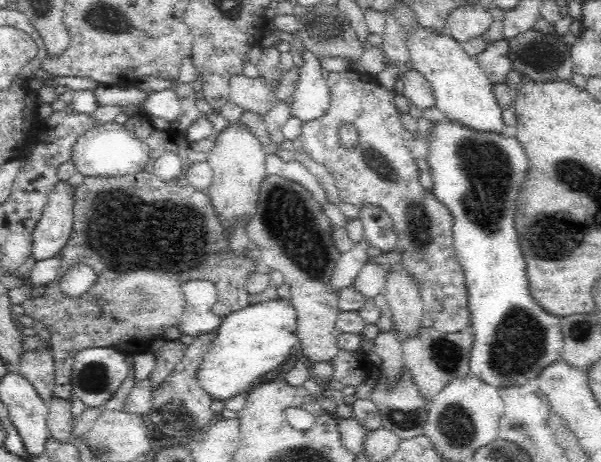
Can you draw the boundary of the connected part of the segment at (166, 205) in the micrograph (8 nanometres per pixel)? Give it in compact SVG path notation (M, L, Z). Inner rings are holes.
M143 113L128 117L124 128L135 133L149 148L149 162L146 169L139 174L112 178L84 178L84 185L79 185L71 194L72 216L71 231L61 248L62 263L57 278L45 286L45 292L30 302L30 312L21 313L40 322L53 344L53 360L55 361L55 378L52 386L52 397L68 399L73 394L71 386L73 363L82 351L92 347L114 347L125 354L138 355L150 351L152 340L163 337L164 330L177 326L185 309L185 296L182 286L192 280L206 280L217 290L217 299L213 304L213 313L224 320L227 314L250 305L245 288L248 275L255 270L255 264L249 253L236 256L230 251L229 237L225 236L214 218L209 196L203 190L189 183L187 173L193 166L188 157L189 143L176 130L158 131L152 128L147 116ZM164 151L175 152L182 157L183 168L180 176L174 181L163 181L154 174L154 162ZM74 263L86 263L98 272L100 280L94 288L90 288L84 296L72 300L66 298L59 287L59 278Z

